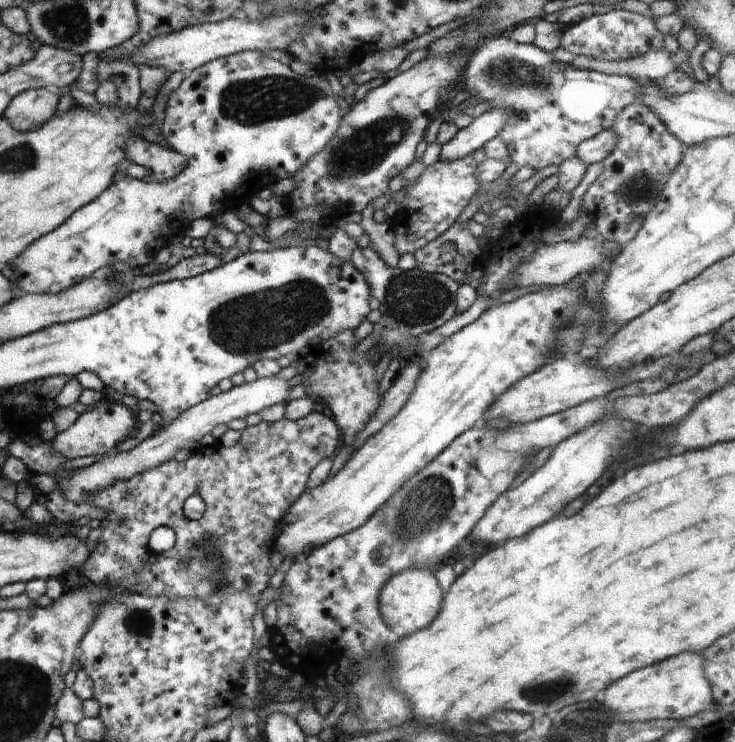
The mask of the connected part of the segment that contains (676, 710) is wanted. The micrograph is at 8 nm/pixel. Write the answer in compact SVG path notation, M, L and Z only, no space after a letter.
M681 652L648 668L640 668L619 678L604 690L604 708L614 712L620 722L646 722L668 719L682 721L696 716L714 703L713 694L704 676L704 658L701 653Z

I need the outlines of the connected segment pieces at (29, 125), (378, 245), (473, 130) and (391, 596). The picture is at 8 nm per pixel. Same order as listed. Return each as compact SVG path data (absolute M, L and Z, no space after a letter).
M28 89L12 98L2 118L20 132L32 132L54 116L58 102L58 93L53 89Z
M366 206L361 212L362 222L360 225L370 238L369 247L387 264L388 267L396 267L398 264L399 252L394 246L394 232L391 225L386 221L376 223L373 214L376 211L374 206Z
M494 108L472 119L472 124L459 129L450 142L441 146L440 160L454 162L462 160L465 156L473 154L478 148L482 148L488 140L496 138L502 124L506 124L508 112L502 108Z
M406 568L398 574L394 574L384 588L378 594L378 608L382 614L382 620L391 630L396 638L404 638L410 636L426 626L430 626L432 620L438 616L440 608L442 608L442 600L444 600L445 592L438 585L438 581L434 576L434 569L424 568Z

